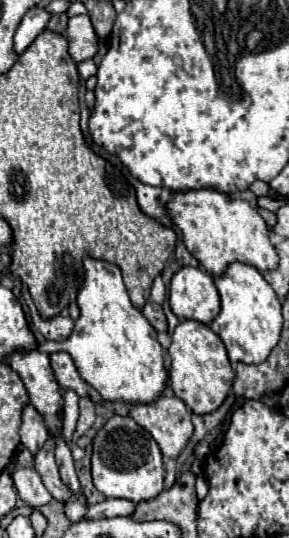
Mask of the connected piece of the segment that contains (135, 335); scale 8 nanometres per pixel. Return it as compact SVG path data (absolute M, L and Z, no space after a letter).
M85 259L85 283L77 295L81 309L75 329L63 343L39 343L37 349L43 353L67 351L81 377L103 397L103 401L121 403L151 403L165 389L167 367L163 347L157 341L157 331L149 325L139 309L129 301L127 289L121 279L117 265Z

